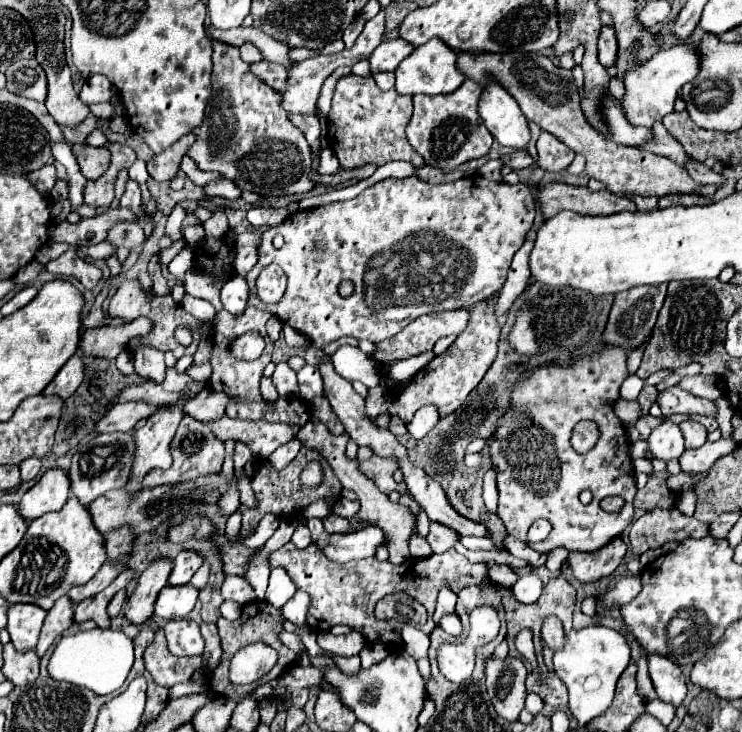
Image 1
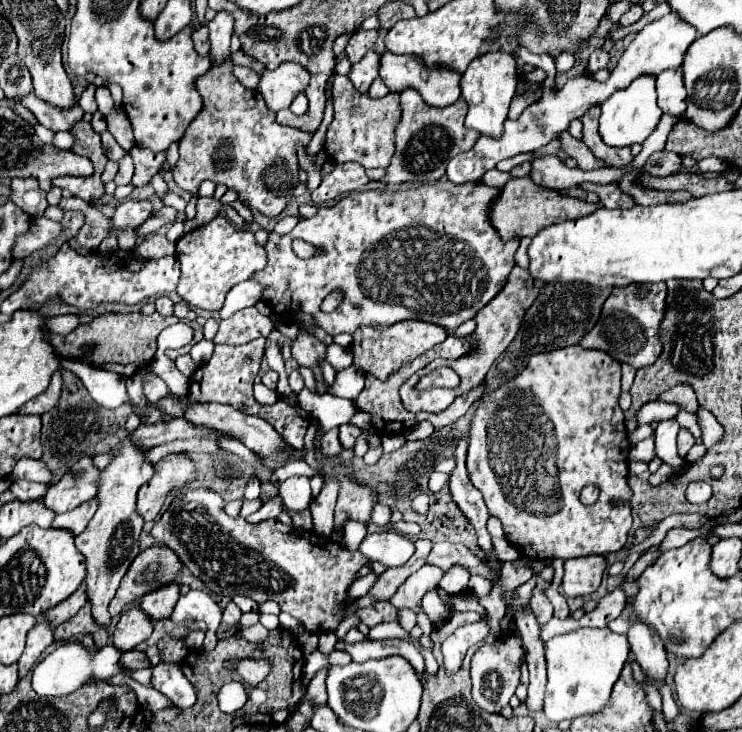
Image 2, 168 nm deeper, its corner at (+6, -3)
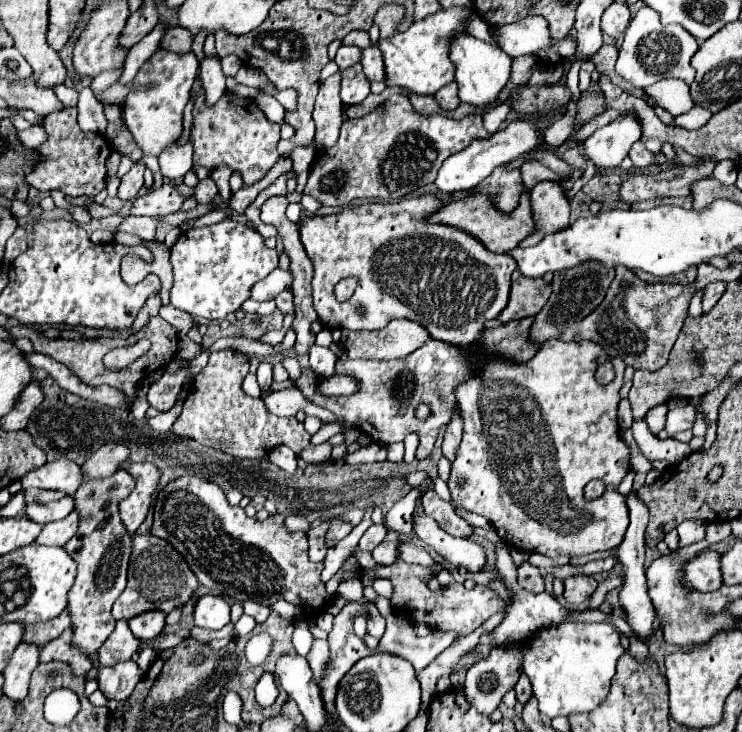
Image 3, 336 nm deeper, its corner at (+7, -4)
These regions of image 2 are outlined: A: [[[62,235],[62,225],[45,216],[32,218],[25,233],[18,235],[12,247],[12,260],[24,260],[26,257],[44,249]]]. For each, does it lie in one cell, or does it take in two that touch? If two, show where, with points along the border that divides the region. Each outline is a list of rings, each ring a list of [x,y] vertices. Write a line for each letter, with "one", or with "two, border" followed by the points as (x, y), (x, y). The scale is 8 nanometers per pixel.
A: one

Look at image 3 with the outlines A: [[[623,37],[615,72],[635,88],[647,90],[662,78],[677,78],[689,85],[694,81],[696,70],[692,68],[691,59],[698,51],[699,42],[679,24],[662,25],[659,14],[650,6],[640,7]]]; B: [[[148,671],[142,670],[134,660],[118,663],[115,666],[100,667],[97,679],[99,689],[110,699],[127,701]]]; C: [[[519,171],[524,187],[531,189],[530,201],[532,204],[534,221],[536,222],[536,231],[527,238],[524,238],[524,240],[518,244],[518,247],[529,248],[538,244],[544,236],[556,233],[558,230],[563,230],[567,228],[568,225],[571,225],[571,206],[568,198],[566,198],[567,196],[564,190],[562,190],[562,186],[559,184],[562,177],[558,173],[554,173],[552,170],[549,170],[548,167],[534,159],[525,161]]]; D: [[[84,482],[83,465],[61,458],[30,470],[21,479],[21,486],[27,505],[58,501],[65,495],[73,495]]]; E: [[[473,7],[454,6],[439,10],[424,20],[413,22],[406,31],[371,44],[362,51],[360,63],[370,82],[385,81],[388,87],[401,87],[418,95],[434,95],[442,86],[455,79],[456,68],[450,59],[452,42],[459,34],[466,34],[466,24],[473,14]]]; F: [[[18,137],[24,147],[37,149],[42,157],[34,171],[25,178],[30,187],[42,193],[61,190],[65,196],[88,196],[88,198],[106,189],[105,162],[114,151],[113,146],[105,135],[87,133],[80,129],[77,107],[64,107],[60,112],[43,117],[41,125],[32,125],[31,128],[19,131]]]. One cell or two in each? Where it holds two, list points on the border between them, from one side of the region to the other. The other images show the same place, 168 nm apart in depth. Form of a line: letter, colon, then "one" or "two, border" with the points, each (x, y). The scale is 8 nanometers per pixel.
A: one
B: one
C: two, border (558, 182), (541, 180), (530, 188)
D: two, border (23, 490), (28, 487), (37, 487), (59, 490), (65, 494)
E: two, border (378, 44), (383, 59), (385, 80)
F: two, border (40, 125), (48, 136), (37, 149)

